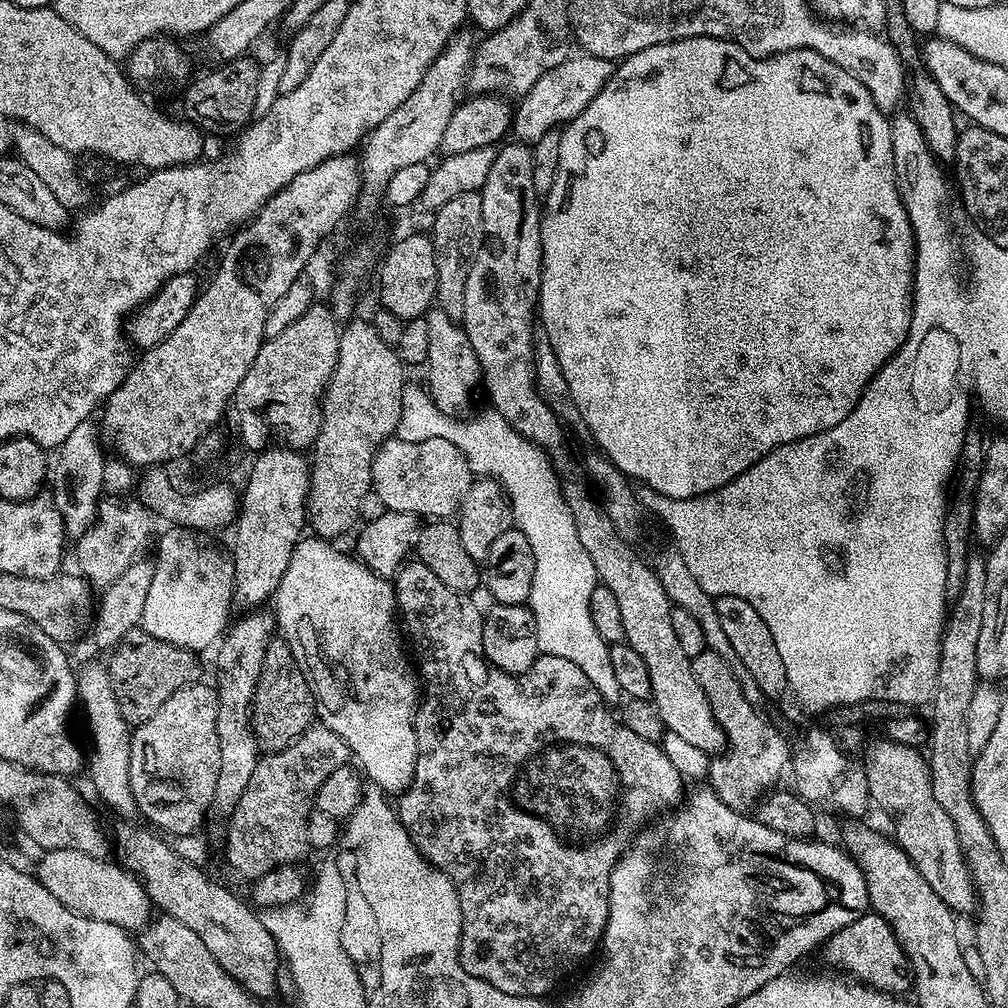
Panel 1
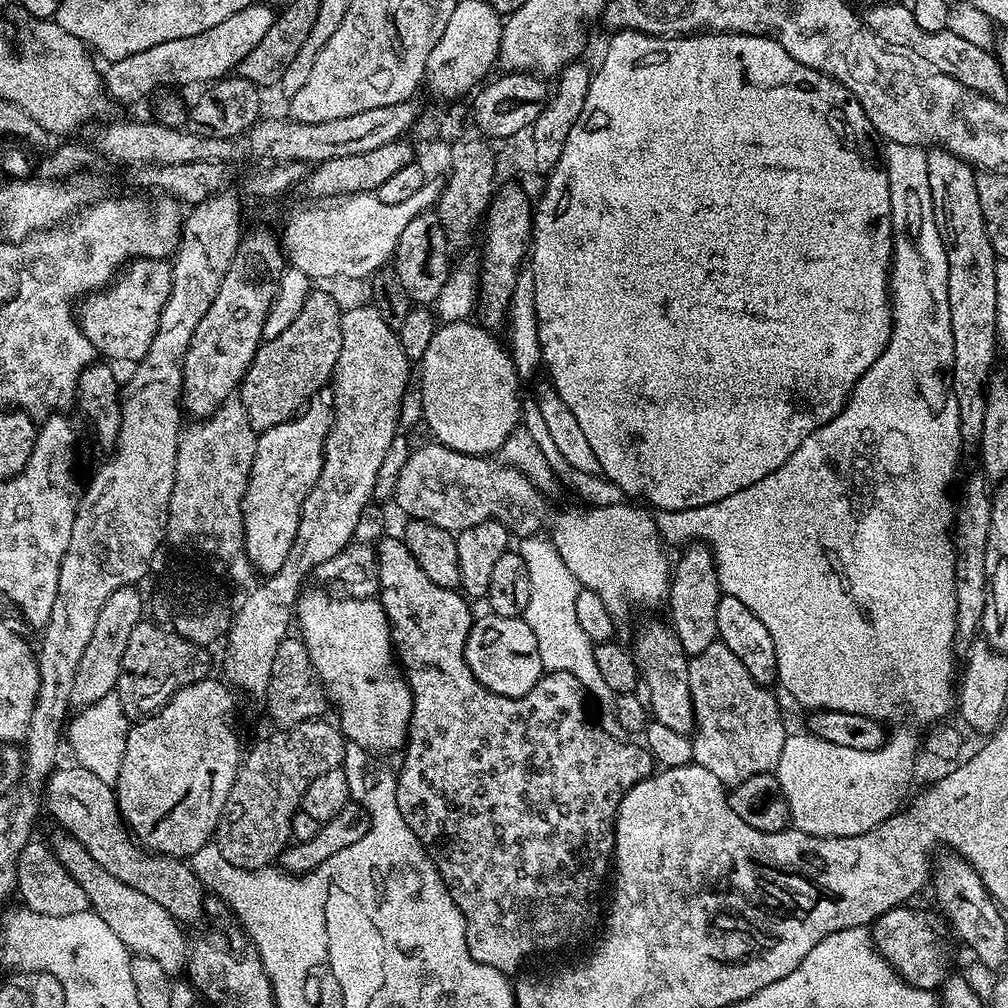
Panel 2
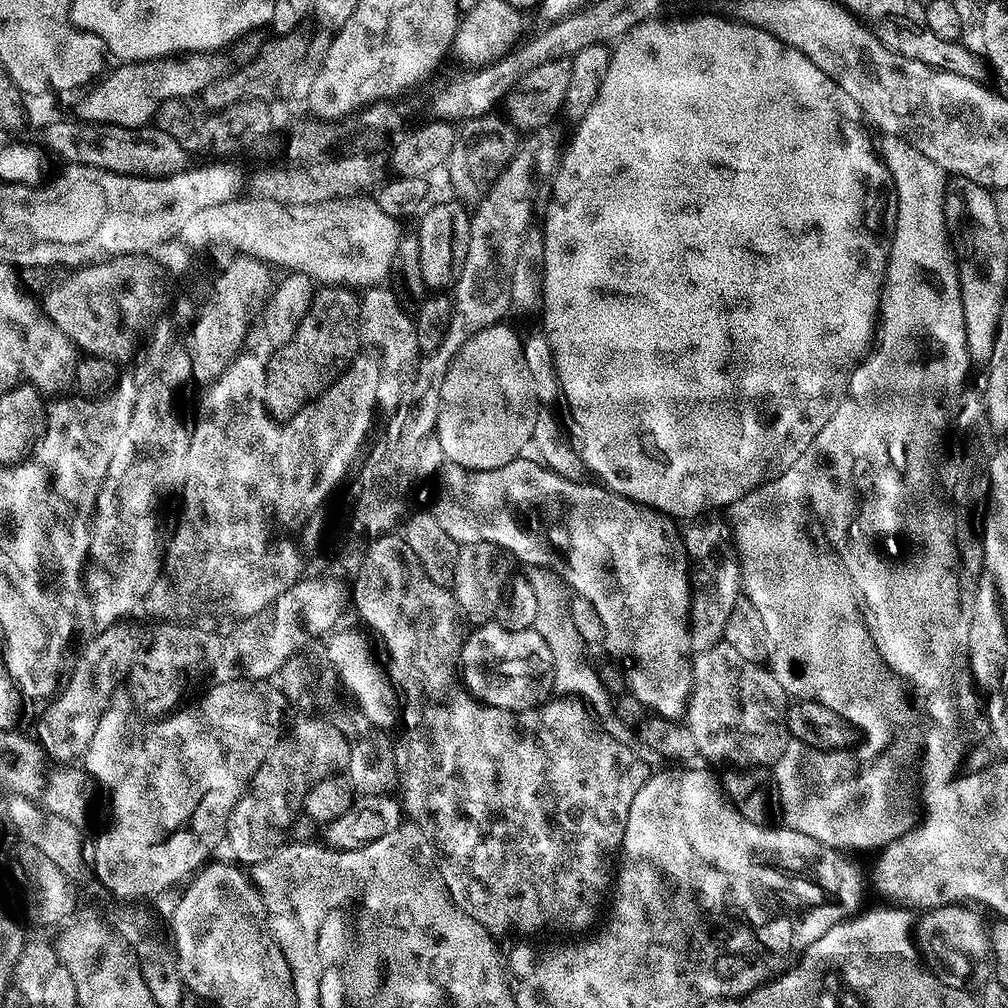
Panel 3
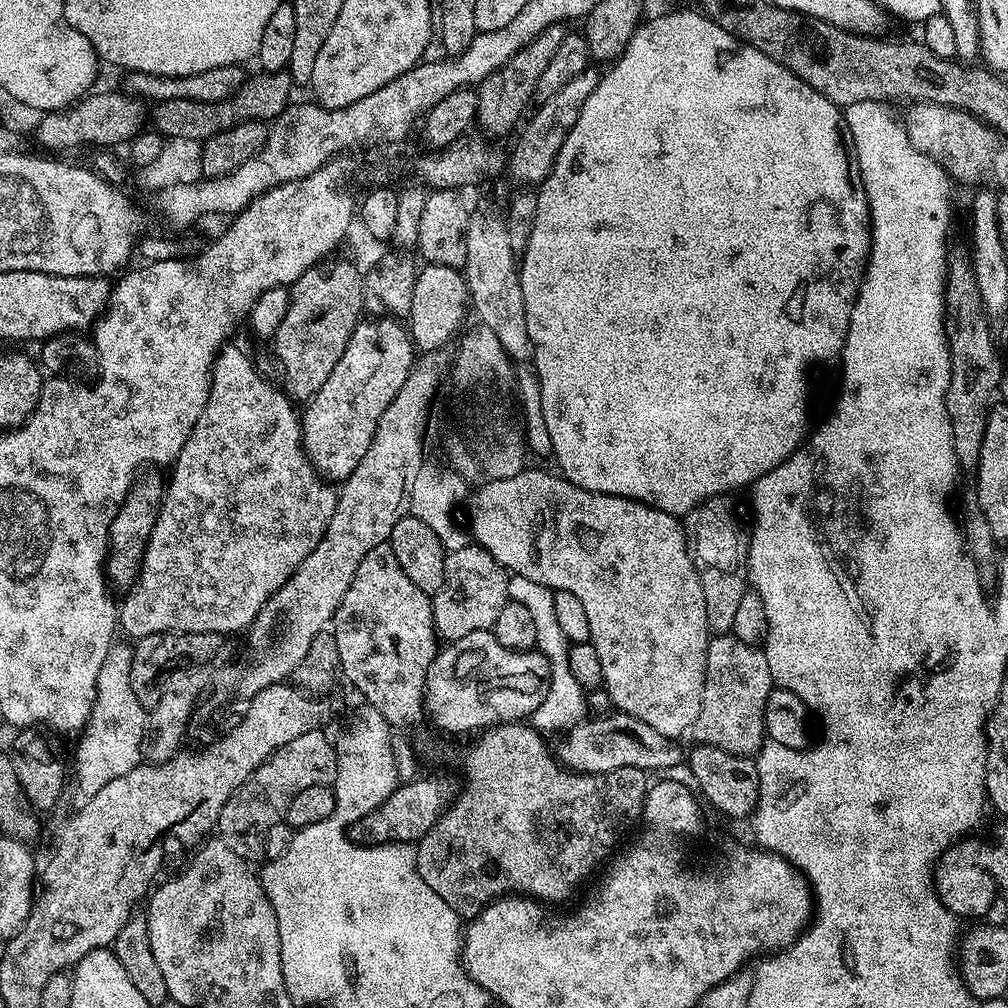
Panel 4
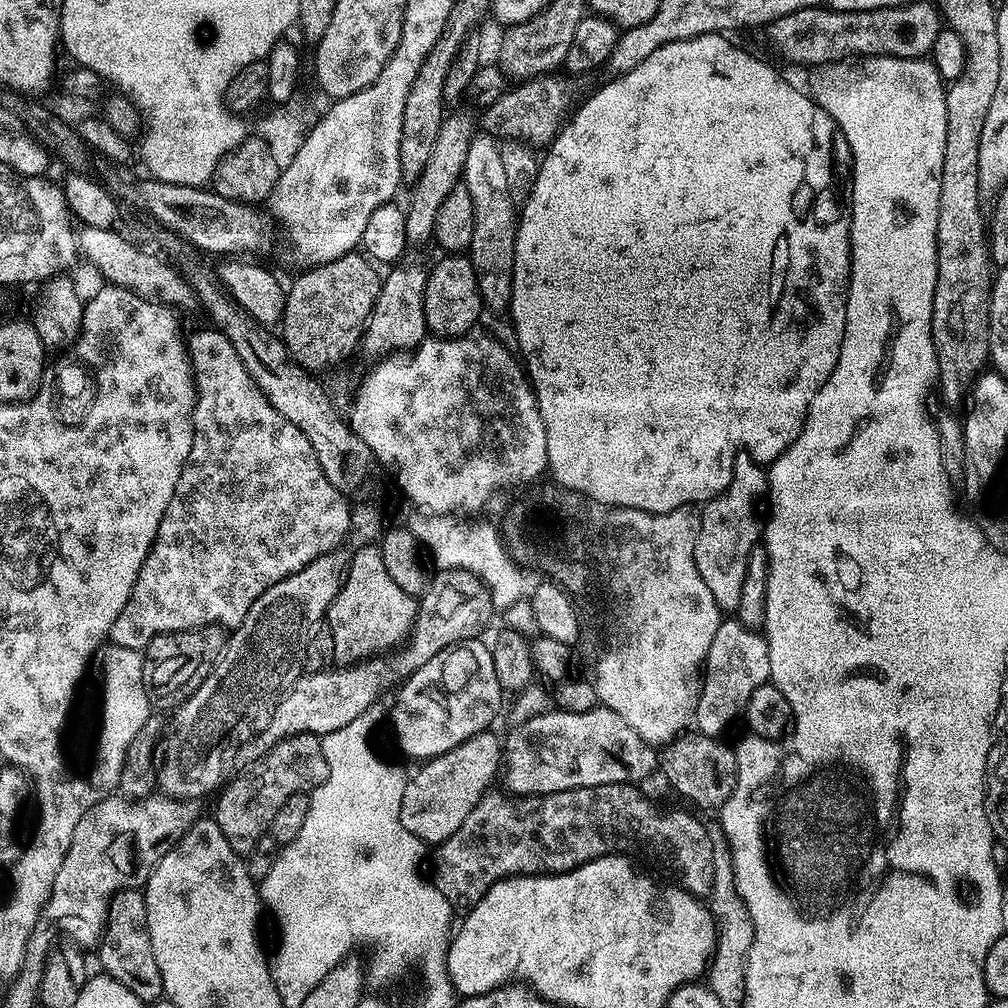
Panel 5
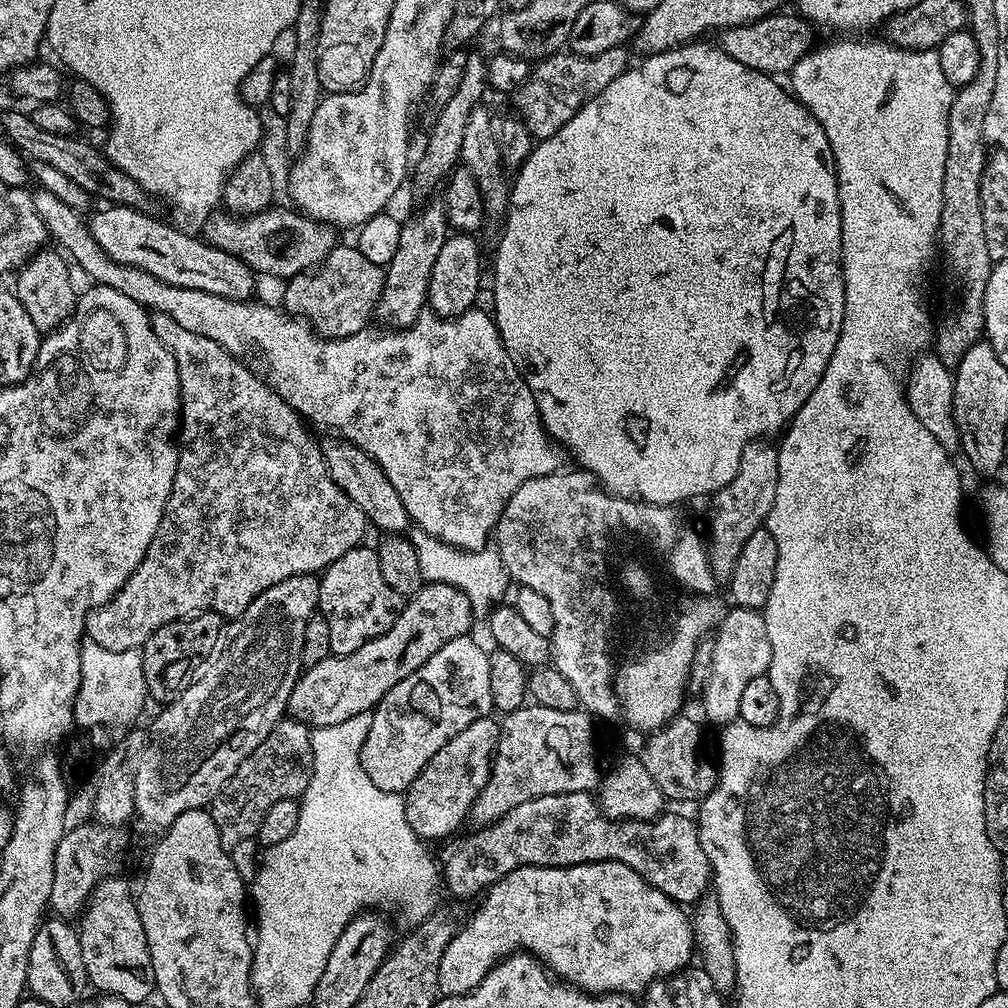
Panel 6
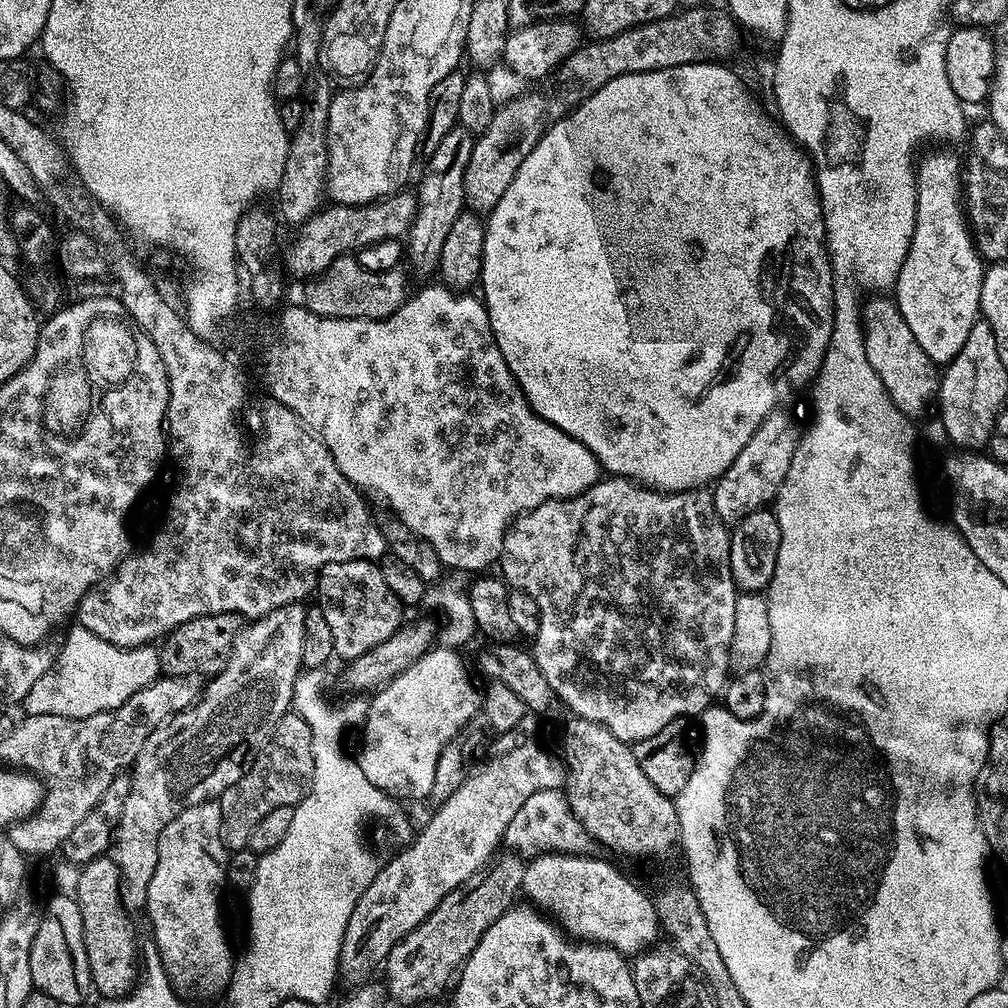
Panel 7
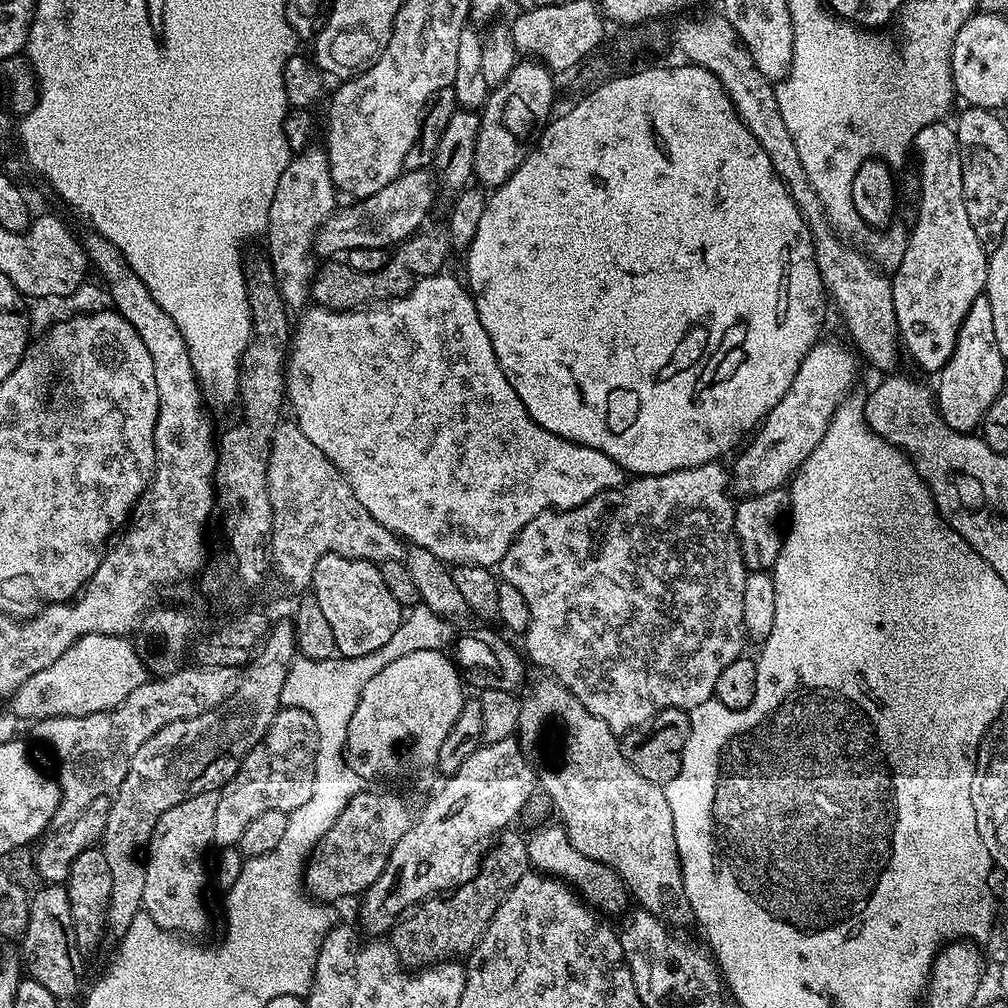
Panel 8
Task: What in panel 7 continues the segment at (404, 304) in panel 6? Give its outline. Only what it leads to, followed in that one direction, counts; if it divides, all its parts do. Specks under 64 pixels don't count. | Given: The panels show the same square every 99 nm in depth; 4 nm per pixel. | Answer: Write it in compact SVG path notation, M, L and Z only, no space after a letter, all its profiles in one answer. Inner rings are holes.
M457 126L451 128L438 142L438 150L426 158L428 164L424 173L420 176L420 185L414 188L416 193L416 213L412 218L412 224L408 228L406 237L406 260L412 263L412 268L422 275L428 276L440 267L440 255L442 254L442 242L446 242L446 234L450 234L450 226L454 226L454 218L458 218L464 207L464 187L462 178L466 170L466 162L470 162L473 133L465 132Z

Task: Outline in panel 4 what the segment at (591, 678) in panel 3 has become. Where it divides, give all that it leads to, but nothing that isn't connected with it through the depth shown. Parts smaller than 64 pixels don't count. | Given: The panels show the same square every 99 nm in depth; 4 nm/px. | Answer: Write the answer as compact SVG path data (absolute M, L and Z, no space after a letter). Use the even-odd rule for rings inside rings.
M512 578L508 581L509 601L526 606L526 610L530 610L530 615L534 617L536 648L548 660L552 675L552 681L542 706L538 706L538 710L534 710L530 717L532 727L541 734L563 733L580 723L586 716L586 692L577 682L576 674L572 671L572 663L568 660L570 641L566 638L566 634L562 634L562 626L558 626L558 618L554 615L552 593L553 589L542 586L538 582L519 578Z

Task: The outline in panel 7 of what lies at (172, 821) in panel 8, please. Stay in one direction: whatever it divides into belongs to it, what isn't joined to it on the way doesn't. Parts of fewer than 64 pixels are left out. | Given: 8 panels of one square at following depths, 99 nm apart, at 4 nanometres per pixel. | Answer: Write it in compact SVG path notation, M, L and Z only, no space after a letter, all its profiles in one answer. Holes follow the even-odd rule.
M216 800L182 810L158 838L158 866L150 878L146 905L156 939L154 951L172 987L193 1001L223 997L232 981L234 952L232 956L232 944L220 925L220 895L226 889L229 855L220 836L220 805Z

